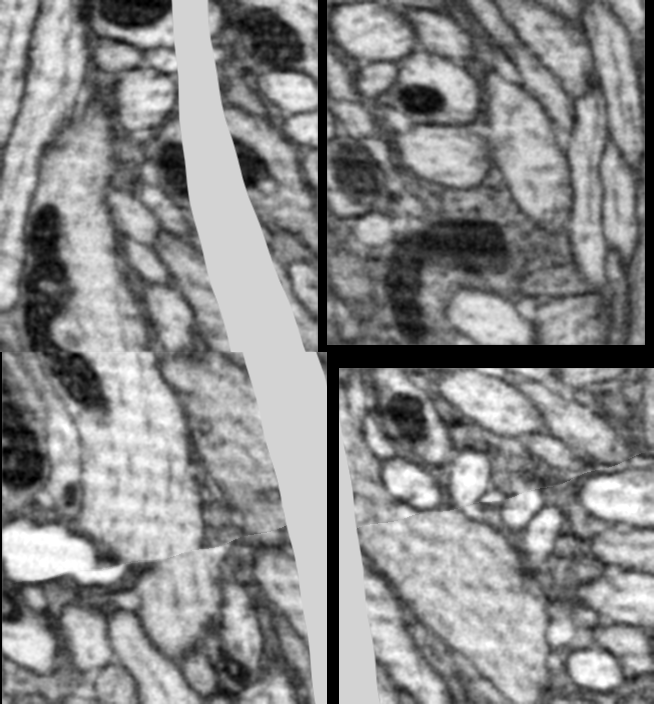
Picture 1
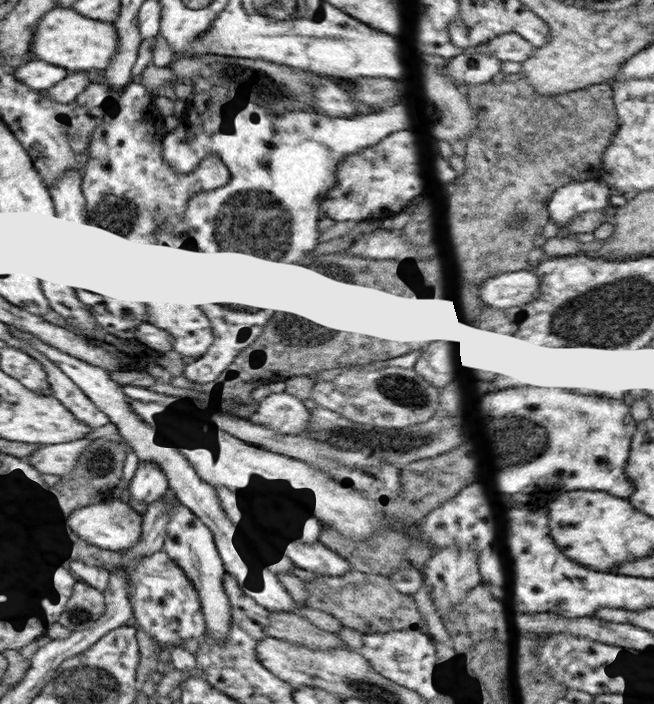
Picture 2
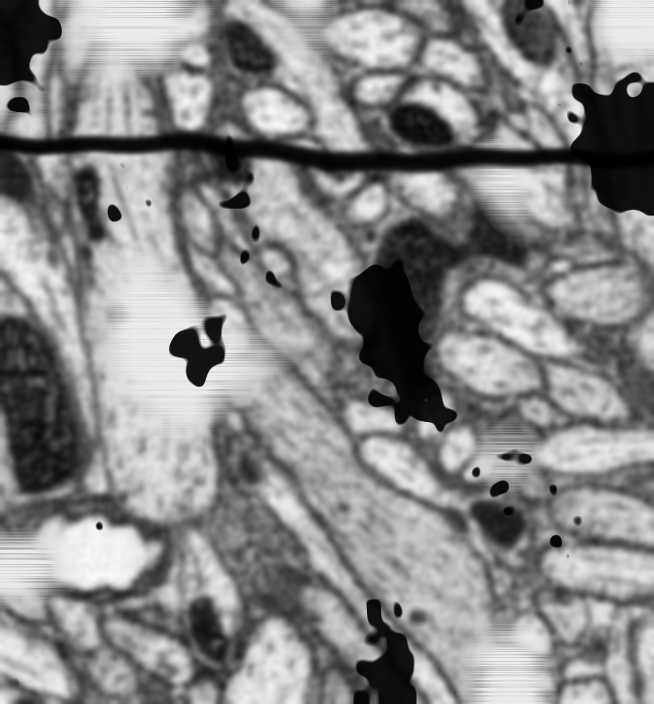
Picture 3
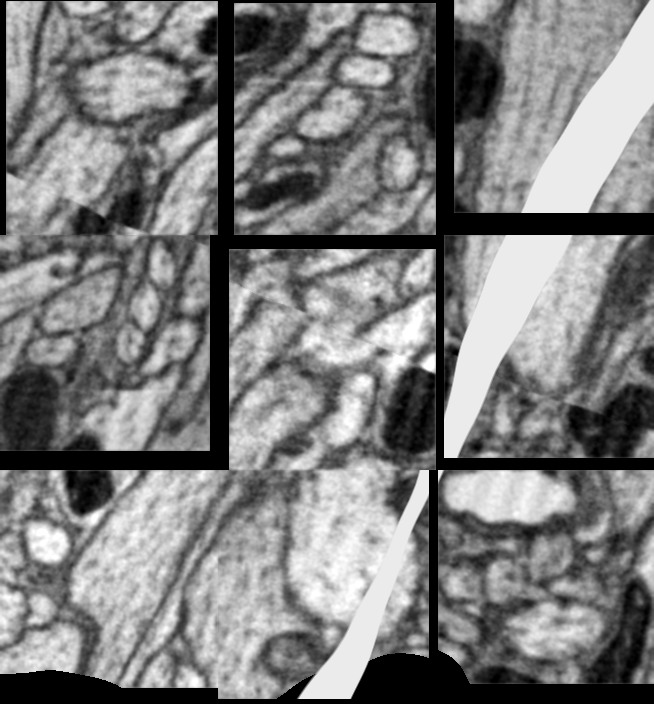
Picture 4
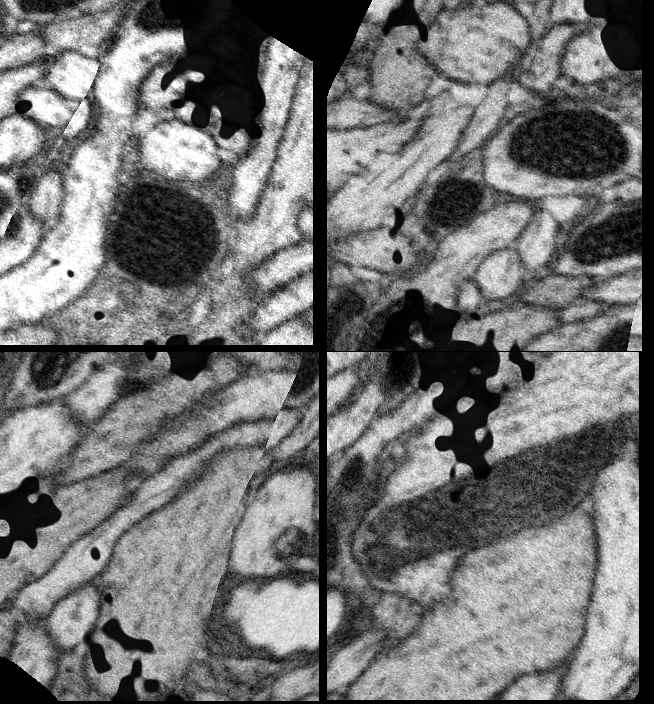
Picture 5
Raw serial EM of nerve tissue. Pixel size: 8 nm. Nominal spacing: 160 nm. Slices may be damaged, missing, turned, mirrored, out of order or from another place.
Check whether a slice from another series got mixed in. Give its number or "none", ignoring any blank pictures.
2

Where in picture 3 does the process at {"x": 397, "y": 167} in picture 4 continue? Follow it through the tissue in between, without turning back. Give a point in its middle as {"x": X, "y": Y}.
{"x": 278, "y": 266}

